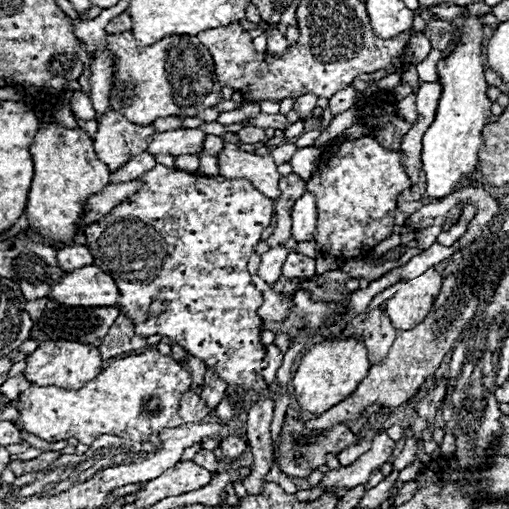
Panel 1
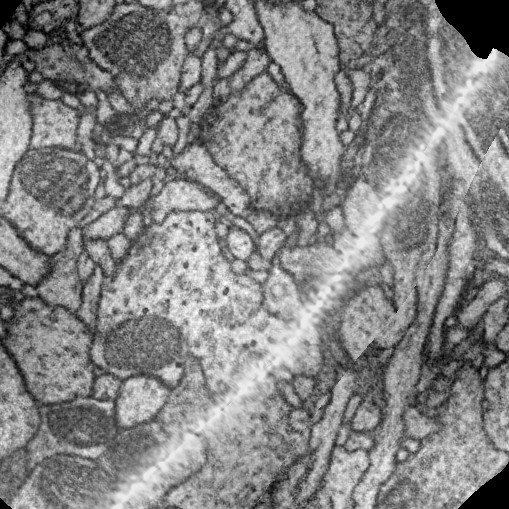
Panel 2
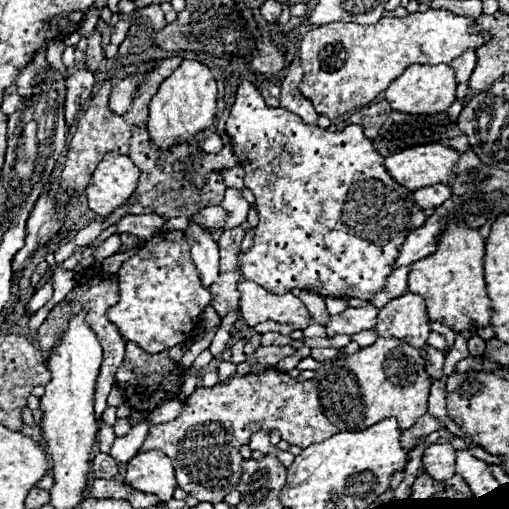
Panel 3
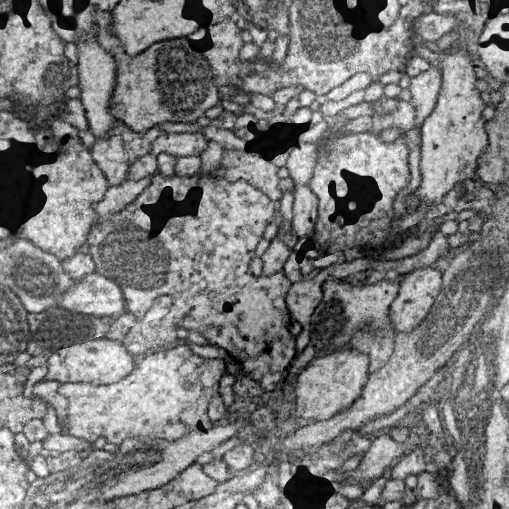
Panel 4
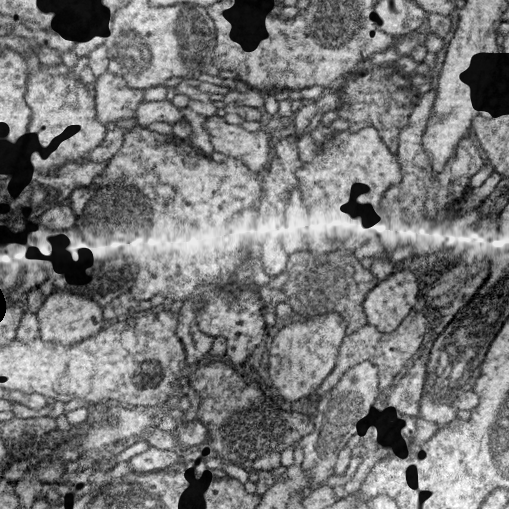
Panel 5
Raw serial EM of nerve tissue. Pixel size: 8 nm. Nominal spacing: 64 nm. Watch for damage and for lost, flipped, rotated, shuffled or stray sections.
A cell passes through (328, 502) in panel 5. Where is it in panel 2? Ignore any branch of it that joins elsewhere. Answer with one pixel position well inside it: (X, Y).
(507, 339)

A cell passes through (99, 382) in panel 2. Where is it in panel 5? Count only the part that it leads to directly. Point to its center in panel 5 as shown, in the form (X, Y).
(58, 217)

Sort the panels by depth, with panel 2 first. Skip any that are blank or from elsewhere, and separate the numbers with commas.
2, 4, 1, 3, 5

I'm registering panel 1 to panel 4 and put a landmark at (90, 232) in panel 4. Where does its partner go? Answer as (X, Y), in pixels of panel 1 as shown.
(91, 226)

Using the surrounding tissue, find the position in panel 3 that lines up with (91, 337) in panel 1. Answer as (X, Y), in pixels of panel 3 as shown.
(401, 118)

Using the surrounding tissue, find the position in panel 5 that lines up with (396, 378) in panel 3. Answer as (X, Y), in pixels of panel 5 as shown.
(137, 47)

